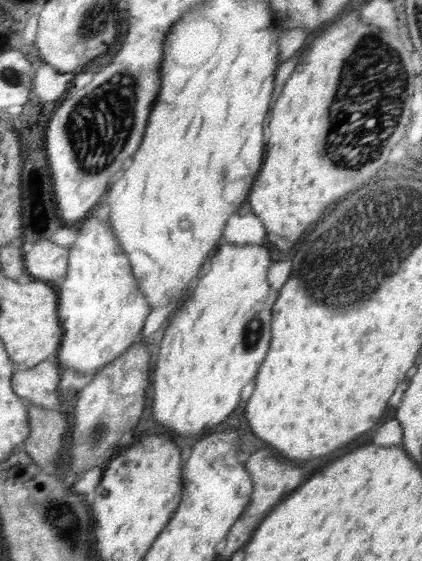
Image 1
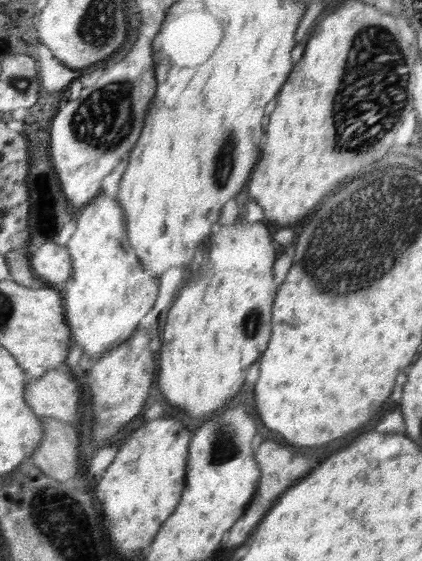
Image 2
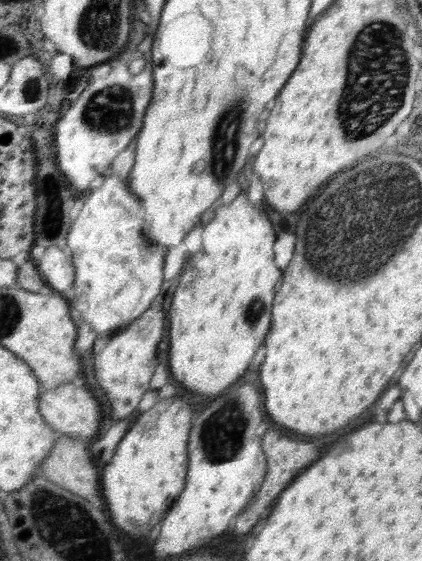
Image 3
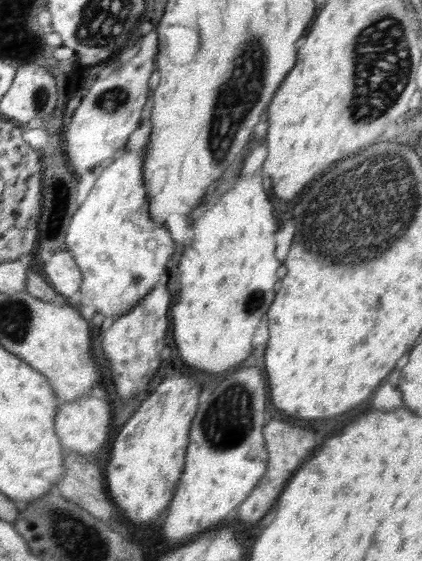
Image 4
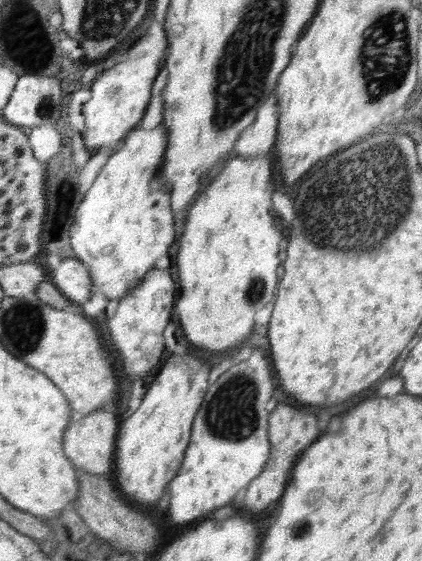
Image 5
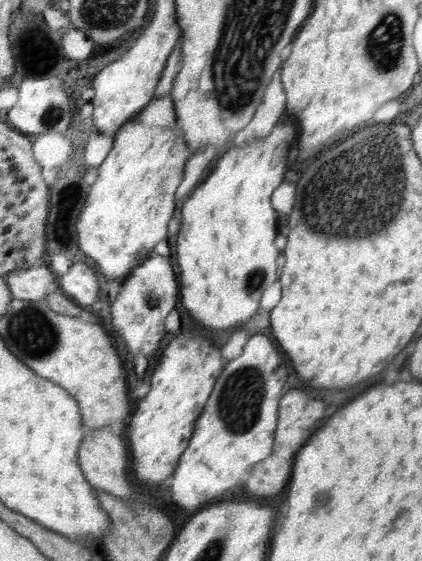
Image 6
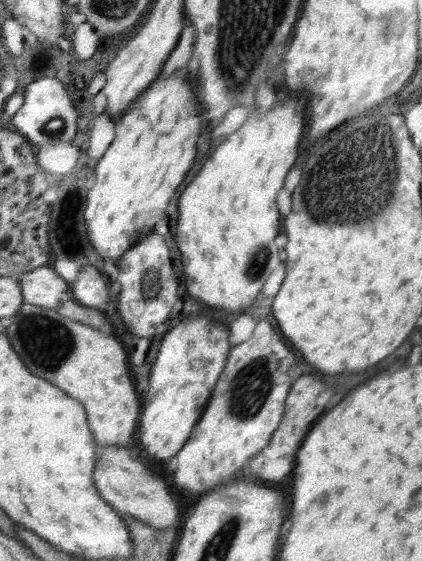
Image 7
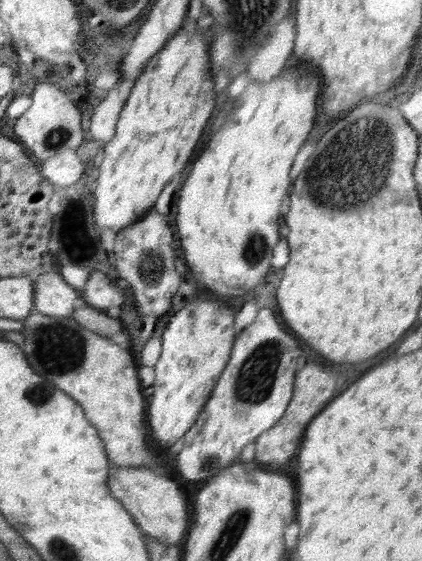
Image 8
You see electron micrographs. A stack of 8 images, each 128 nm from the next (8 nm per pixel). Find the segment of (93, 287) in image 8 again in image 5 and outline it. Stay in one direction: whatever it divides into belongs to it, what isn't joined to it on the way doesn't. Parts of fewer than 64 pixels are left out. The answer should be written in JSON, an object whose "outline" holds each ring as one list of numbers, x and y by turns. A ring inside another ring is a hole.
{"outline":[[65,259,58,268,52,269,49,281,76,303,83,304,92,299,92,278,88,266,78,259]]}

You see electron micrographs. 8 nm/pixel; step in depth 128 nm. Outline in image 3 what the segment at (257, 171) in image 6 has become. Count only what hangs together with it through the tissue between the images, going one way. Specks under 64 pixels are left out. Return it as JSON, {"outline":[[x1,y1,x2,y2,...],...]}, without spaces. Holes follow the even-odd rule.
{"outline":[[248,193,236,195,236,198,230,204,218,206,214,208,204,222,202,228,202,248,198,254,188,255,188,262,184,266,184,272,180,278,180,284,175,289,175,293,170,306,170,348,169,350,169,366,172,377,180,386,184,386,190,392,198,392,202,396,218,396,220,392,227,390,230,384,235,384,236,380,244,374,244,370,248,368,248,364,252,362,254,352,260,348,260,344,264,344,268,328,270,328,273,302,272,298,275,297,276,284,278,280,283,277,283,273,276,263,274,263,274,241,276,240,276,232,272,228,272,223,268,219,264,209,258,209,252,200,248,198]]}

